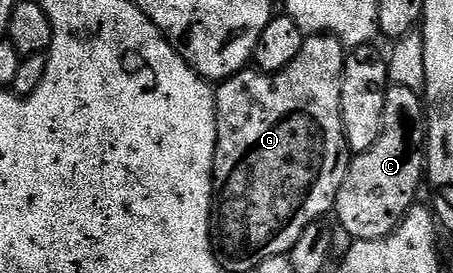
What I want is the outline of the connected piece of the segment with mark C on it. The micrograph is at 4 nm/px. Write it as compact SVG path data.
M388 86L381 137L373 149L352 158L333 208L334 218L339 218L338 226L348 231L352 240L384 239L416 206L415 194L425 183L426 141L425 103L420 92Z

